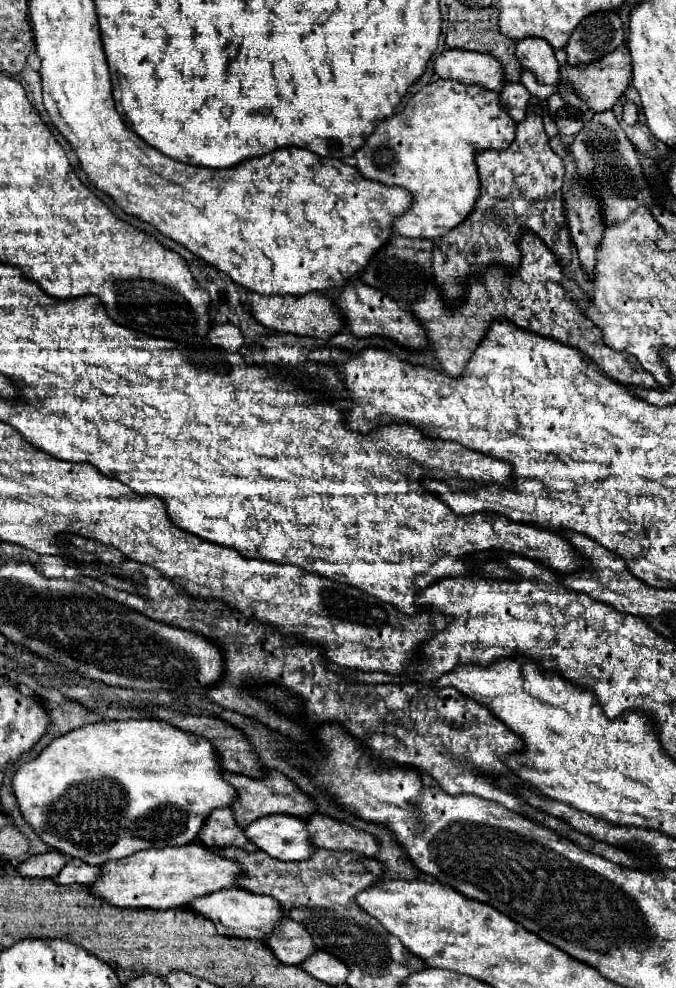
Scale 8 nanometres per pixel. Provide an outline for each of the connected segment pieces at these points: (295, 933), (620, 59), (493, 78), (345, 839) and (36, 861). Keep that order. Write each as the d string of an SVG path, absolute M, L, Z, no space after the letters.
M286 919L280 929L276 929L268 939L266 945L274 951L274 955L288 965L300 965L308 959L318 947L312 943L312 935L296 921Z
M620 45L616 51L604 55L598 61L586 63L586 65L564 65L560 67L560 85L572 87L576 95L588 103L592 111L604 111L612 109L618 97L630 87L630 77L632 75L632 65L630 65L630 55L624 45Z
M446 49L444 53L440 53L434 61L434 75L466 85L480 85L492 91L500 91L500 87L504 85L500 63L496 63L492 55L464 49Z
M316 813L308 817L308 831L316 835L316 845L334 851L354 851L364 857L374 857L380 851L380 843L366 831L354 829L350 823Z
M42 853L24 859L18 865L20 875L24 877L50 877L54 879L64 867L64 857L60 853Z

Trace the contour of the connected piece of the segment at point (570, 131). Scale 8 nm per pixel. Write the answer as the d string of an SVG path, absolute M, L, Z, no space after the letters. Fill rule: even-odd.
M563 118L556 122L559 132L564 135L576 135L583 127L583 121L580 119Z

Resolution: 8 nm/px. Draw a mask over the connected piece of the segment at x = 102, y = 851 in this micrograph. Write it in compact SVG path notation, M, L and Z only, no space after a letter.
M128 719L128 721L100 721L100 723L92 723L92 725L84 725L78 727L58 739L54 739L36 759L24 763L16 775L12 777L12 787L20 805L20 811L24 815L24 819L34 827L34 831L52 847L56 847L60 853L68 853L76 859L82 859L90 865L104 865L106 861L114 861L114 859L122 859L128 857L136 851L142 849L150 849L150 847L180 847L180 845L190 845L198 839L200 829L204 827L208 815L214 809L222 809L222 807L230 807L236 801L236 789L224 779L224 771L222 771L222 761L218 751L214 749L214 745L208 739L202 739L200 735L190 735L188 731L180 731L178 727L166 723L166 721L158 721L158 719Z

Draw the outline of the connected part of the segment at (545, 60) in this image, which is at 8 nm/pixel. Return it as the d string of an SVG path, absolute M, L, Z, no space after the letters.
M524 37L516 41L516 57L520 65L536 75L540 83L558 85L558 61L548 41L540 37Z

